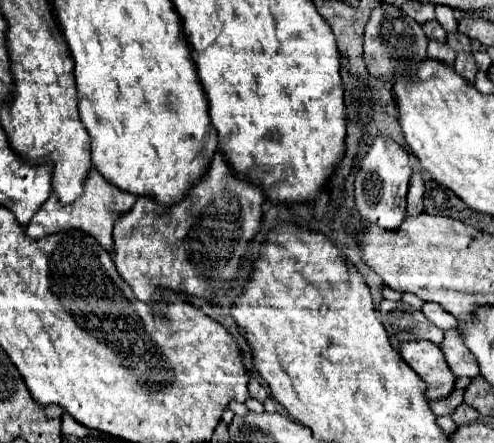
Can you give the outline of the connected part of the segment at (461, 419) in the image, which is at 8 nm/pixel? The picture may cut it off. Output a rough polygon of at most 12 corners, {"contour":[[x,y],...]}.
{"contour":[[462,403],[452,419],[458,425],[478,421],[478,411]]}

